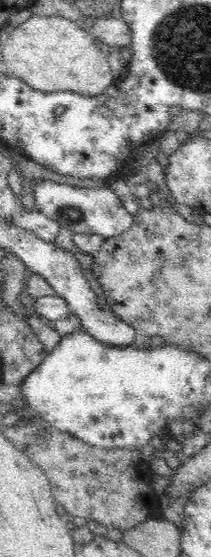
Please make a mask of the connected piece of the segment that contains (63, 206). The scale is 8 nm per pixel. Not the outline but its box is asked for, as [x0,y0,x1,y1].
[32,180,134,239]

